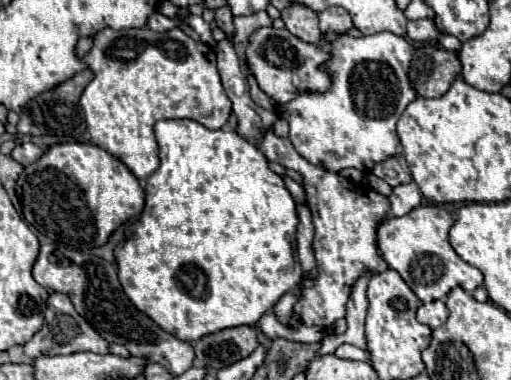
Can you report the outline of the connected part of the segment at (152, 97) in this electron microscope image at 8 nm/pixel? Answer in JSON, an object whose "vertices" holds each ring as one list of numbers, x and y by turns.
{"vertices":[[105,27,95,35,93,47,83,61,95,73,95,79,81,95,81,107,85,113,87,131,91,133,91,143,121,159,139,179,147,179,159,167,159,147,153,133,153,125,157,121,193,119,207,129,221,129,231,115,231,101,221,85,215,51,201,41,193,41,177,27,165,33,157,33,147,27,121,31]]}

